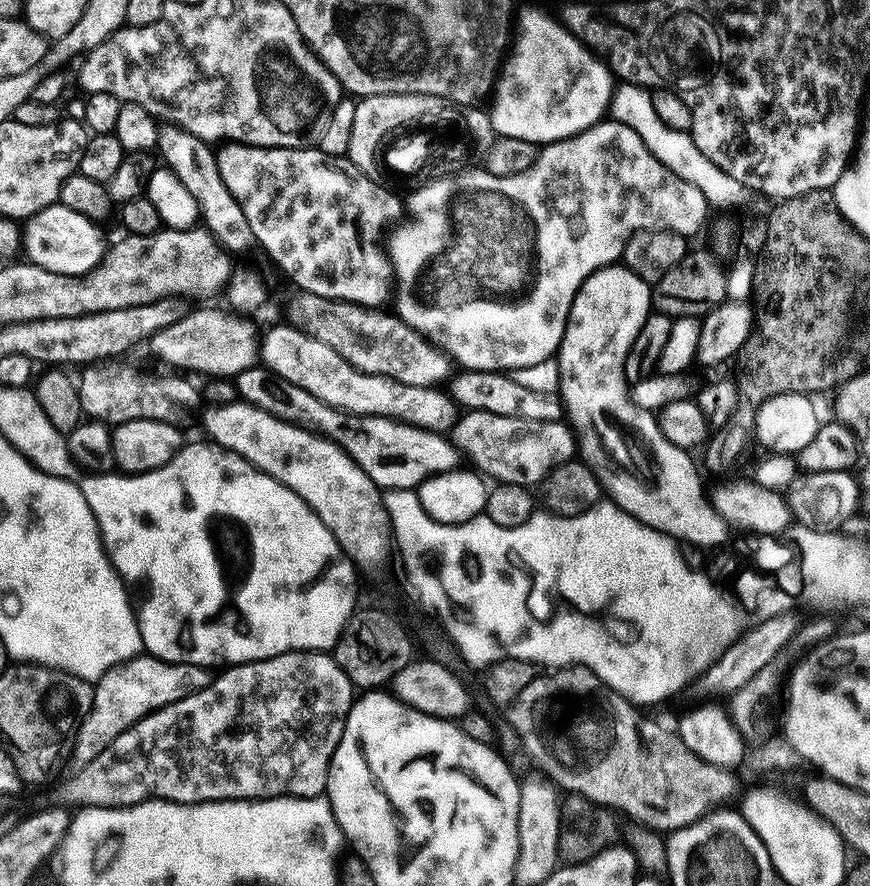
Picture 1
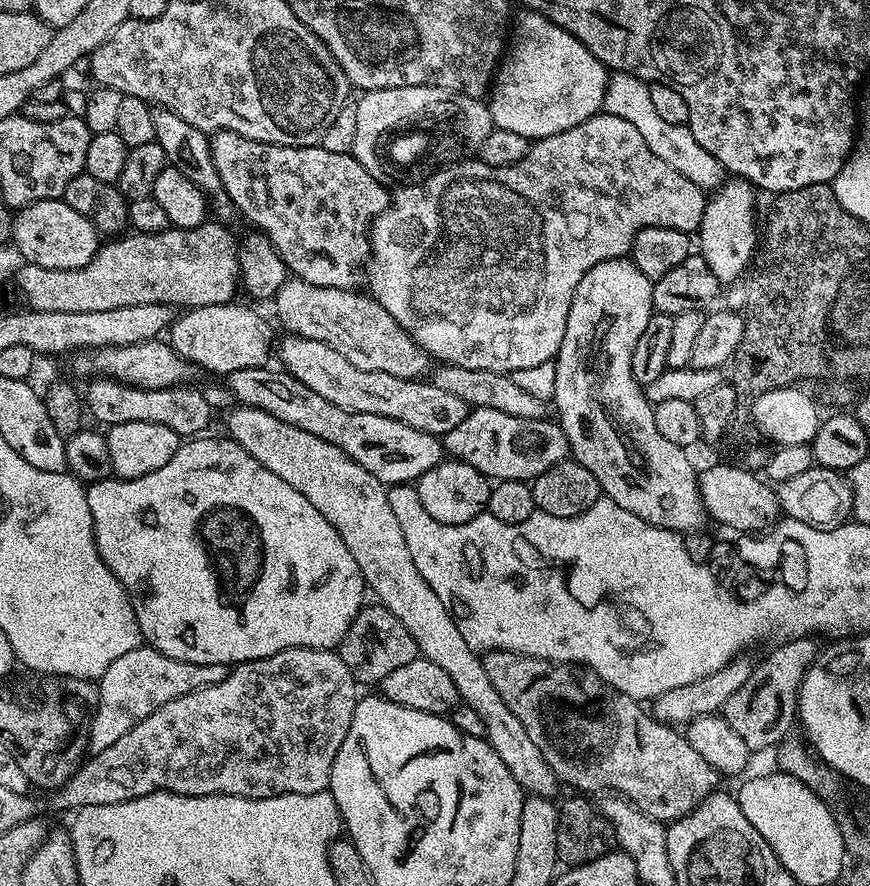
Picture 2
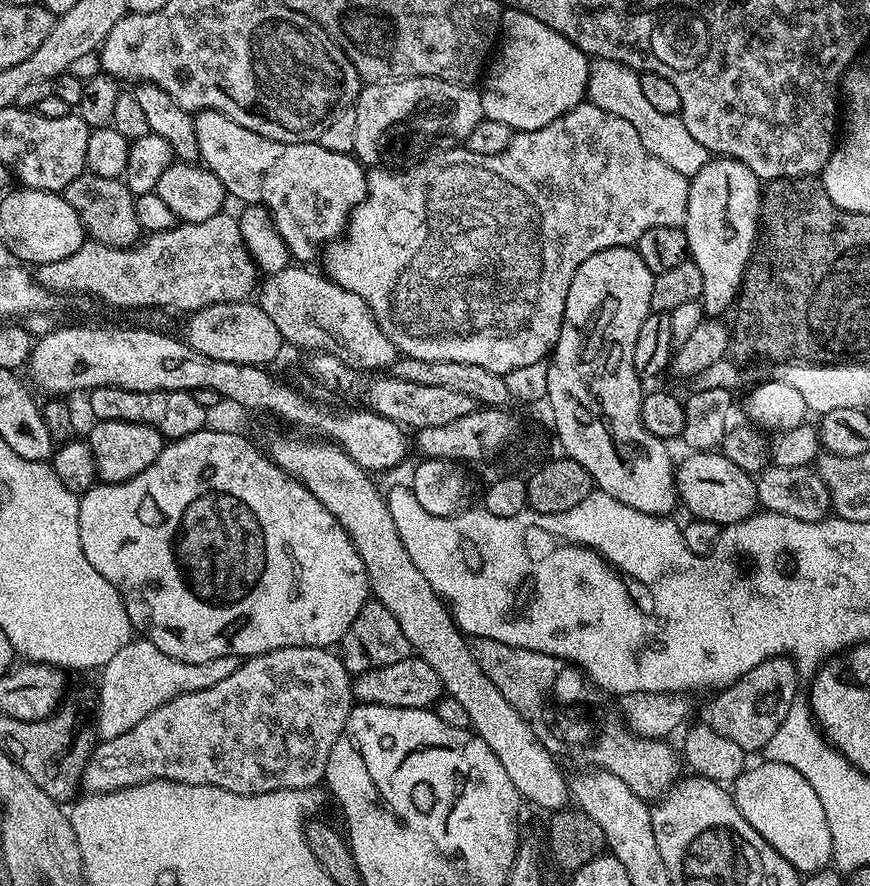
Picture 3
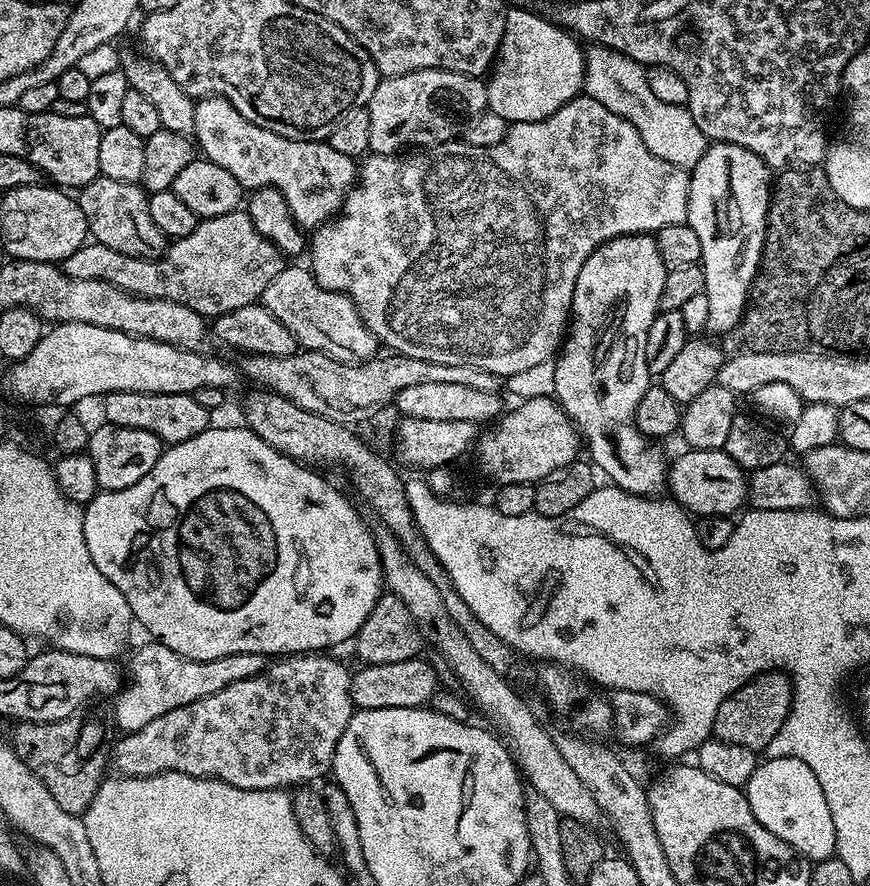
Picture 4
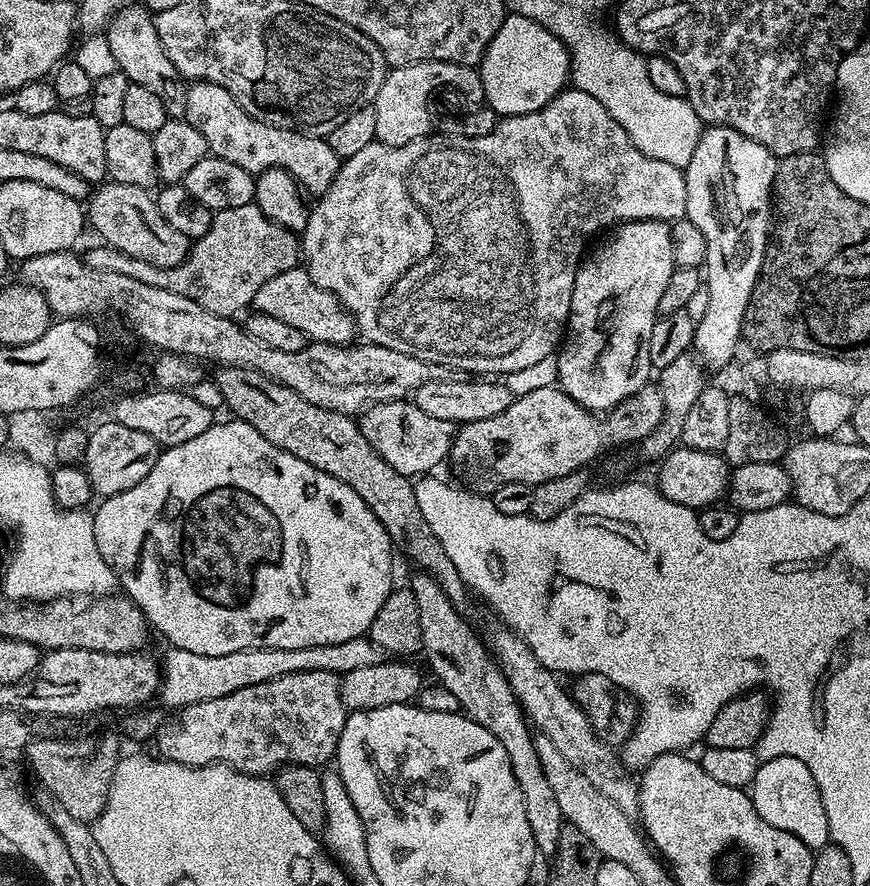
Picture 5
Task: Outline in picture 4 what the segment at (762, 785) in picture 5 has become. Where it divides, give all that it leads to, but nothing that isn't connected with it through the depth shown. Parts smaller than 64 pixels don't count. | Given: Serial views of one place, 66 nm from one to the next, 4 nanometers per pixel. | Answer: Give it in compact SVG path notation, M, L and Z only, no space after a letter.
M798 758L765 759L757 763L754 774L750 774L750 782L746 785L746 795L750 810L754 810L754 818L770 830L782 842L790 845L798 855L809 862L833 859L836 851L836 835L834 834L834 818L830 818L830 806L826 806L826 794L822 794L822 786L818 786L818 778L814 778L814 770L806 766Z

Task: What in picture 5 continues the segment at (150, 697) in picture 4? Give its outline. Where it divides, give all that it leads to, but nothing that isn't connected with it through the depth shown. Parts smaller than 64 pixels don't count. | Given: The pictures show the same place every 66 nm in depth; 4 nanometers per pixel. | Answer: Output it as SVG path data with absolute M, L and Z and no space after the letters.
M367 635L359 636L358 638L350 638L350 642L338 642L337 644L331 644L330 646L302 646L302 650L278 650L277 648L247 648L246 650L234 650L234 654L214 654L213 656L207 656L206 654L190 654L190 650L182 650L181 648L169 647L168 653L165 654L164 660L162 659L162 679L160 682L160 691L158 693L159 699L164 699L164 704L168 708L173 710L179 710L190 706L191 704L197 704L198 702L210 702L214 698L226 698L226 694L234 694L234 690L242 690L246 686L258 686L258 682L274 682L274 678L286 678L286 674L302 674L303 672L309 672L310 670L326 670L327 672L335 672L337 674L343 674L350 670L363 670L365 666L374 666L375 664L381 664L386 659L386 653L377 646L373 640L369 640Z

